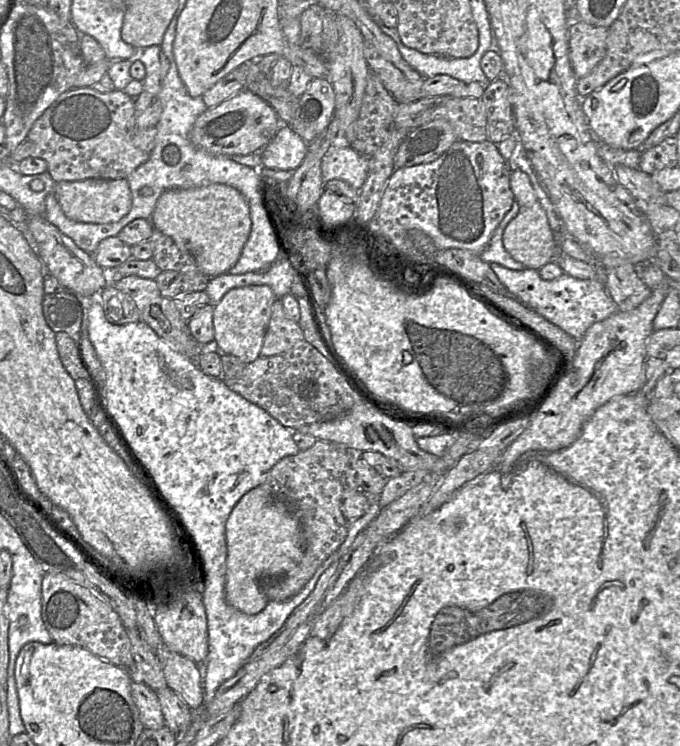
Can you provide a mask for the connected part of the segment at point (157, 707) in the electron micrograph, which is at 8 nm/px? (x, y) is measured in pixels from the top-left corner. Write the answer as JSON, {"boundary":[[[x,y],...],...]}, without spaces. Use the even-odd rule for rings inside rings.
{"boundary":[[[132,681],[131,695],[144,728],[156,730],[166,726],[161,704],[154,690],[144,682]]]}

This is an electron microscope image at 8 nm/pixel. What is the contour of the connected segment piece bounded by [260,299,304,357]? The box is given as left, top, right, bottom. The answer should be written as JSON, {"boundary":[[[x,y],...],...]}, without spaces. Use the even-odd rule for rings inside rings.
{"boundary":[[[280,299],[272,305],[272,313],[260,356],[270,357],[290,350],[296,343],[304,341],[304,333],[298,322],[291,320]]]}

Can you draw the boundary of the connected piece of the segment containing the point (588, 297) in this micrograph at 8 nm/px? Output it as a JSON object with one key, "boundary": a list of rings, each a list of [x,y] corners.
{"boundary":[[[491,263],[490,267],[507,288],[510,296],[536,311],[576,340],[581,340],[594,323],[618,311],[605,286],[597,279],[577,279],[563,272],[558,278],[547,281],[543,280],[538,270],[534,269],[525,268],[516,271],[497,263]]]}

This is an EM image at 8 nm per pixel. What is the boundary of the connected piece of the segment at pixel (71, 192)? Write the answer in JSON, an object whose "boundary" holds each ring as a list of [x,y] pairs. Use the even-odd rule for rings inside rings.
{"boundary":[[[88,178],[55,182],[53,193],[64,214],[77,222],[115,223],[126,216],[132,207],[132,194],[127,179]]]}

